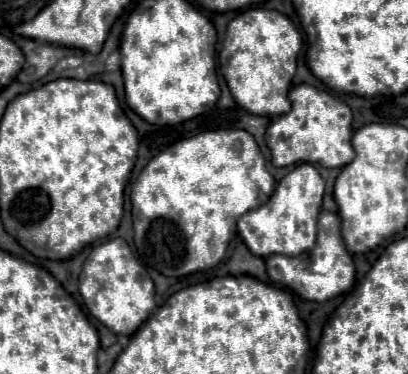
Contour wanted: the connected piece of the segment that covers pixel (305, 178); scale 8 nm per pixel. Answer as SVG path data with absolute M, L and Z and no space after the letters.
M301 163L291 173L287 173L265 205L247 211L237 221L237 231L249 251L259 257L275 254L301 255L305 251L311 251L316 243L317 219L321 211L323 191L325 181L313 165Z

